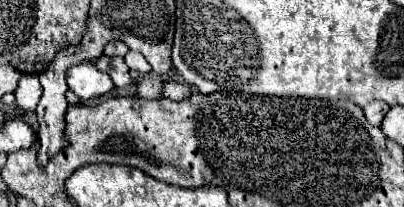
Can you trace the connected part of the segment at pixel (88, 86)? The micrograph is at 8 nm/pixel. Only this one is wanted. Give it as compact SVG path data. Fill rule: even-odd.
M86 62L68 68L66 82L68 82L70 90L82 102L100 98L114 88L114 82L110 80L110 76L106 72L100 72L100 70L96 70L94 64L86 64Z

